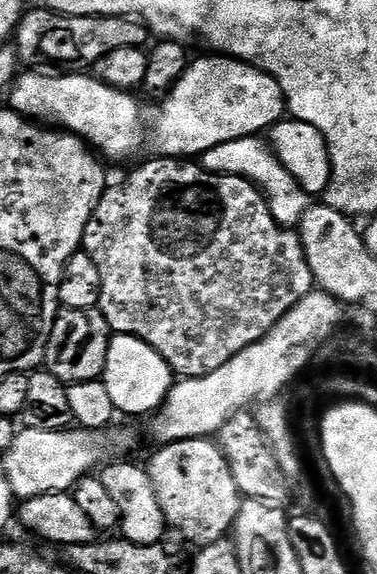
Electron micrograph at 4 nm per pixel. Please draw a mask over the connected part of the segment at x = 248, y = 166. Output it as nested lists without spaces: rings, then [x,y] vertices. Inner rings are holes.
[[[262,137],[229,140],[225,144],[217,144],[217,148],[209,148],[201,155],[201,164],[214,174],[241,176],[246,182],[258,186],[271,206],[271,214],[278,220],[280,226],[290,227],[302,218],[305,209],[303,189],[297,180],[293,180],[293,176],[289,176],[289,172],[279,163],[270,145]]]

